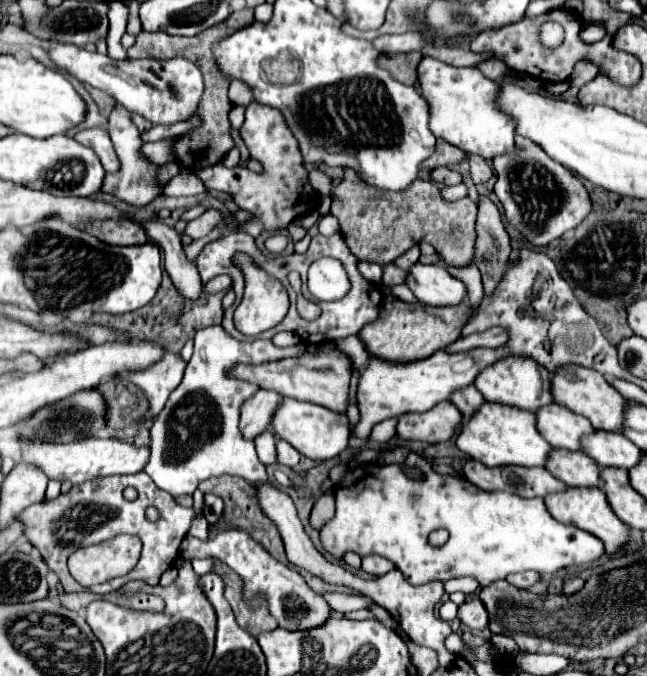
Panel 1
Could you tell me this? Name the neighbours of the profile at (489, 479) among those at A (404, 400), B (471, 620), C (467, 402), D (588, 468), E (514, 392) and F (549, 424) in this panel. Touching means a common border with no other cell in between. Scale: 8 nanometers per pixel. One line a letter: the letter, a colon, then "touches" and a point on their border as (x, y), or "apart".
A: apart
B: apart
C: apart
D: touches (555, 477)
E: apart
F: apart

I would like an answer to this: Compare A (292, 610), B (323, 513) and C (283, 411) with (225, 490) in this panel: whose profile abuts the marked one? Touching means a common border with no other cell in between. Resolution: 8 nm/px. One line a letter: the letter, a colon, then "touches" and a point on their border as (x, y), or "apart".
A: touches (254, 540)
B: apart
C: apart

